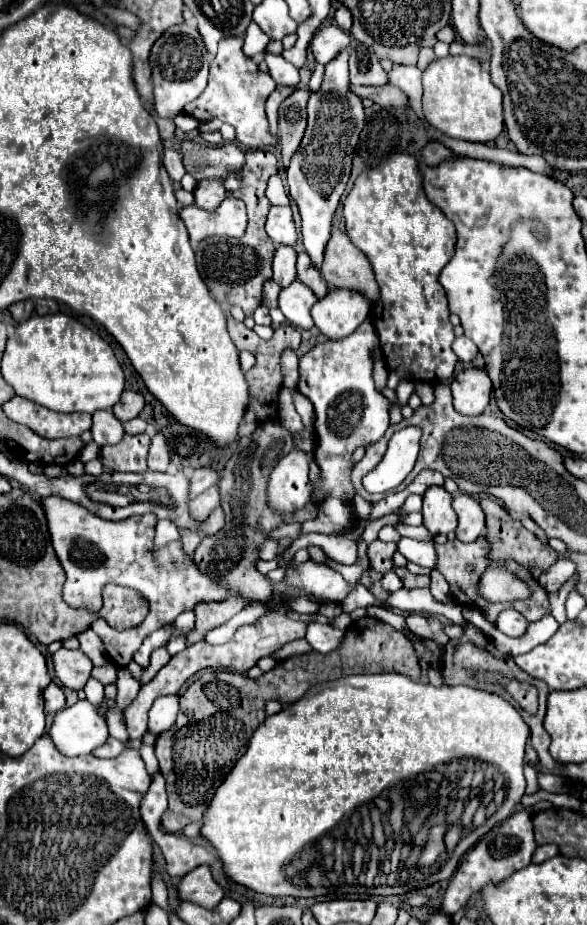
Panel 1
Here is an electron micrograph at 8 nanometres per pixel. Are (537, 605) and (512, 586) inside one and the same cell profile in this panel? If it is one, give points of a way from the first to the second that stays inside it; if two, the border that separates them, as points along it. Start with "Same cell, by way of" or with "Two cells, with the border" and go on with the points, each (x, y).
Two cells, with the border (507, 605), (513, 603), (513, 601), (525, 600), (532, 596), (532, 590), (530, 590), (529, 585), (525, 581)

